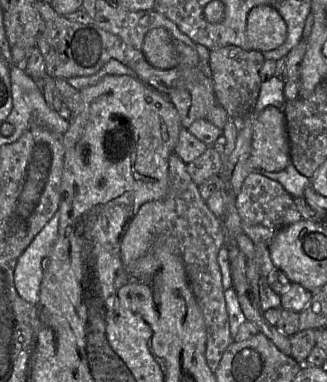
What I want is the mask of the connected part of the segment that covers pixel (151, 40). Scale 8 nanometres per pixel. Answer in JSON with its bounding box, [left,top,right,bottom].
[142,28,179,70]

